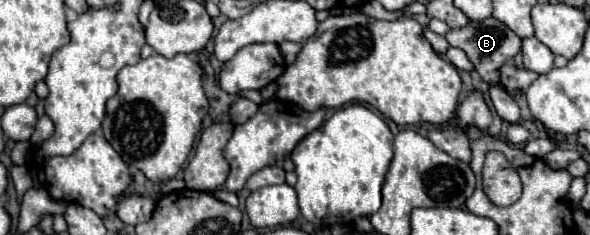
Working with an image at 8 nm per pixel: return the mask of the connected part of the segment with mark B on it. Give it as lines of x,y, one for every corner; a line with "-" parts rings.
486,18
486,20
480,20
480,22
470,22
464,28
448,30
446,40
448,40
450,46
456,46
456,48
466,52
466,56
474,64
474,70
478,72
478,76
490,86
502,84
500,82
500,68
506,62
510,62
520,52
520,46
522,46
522,40
506,24
502,24
496,18

